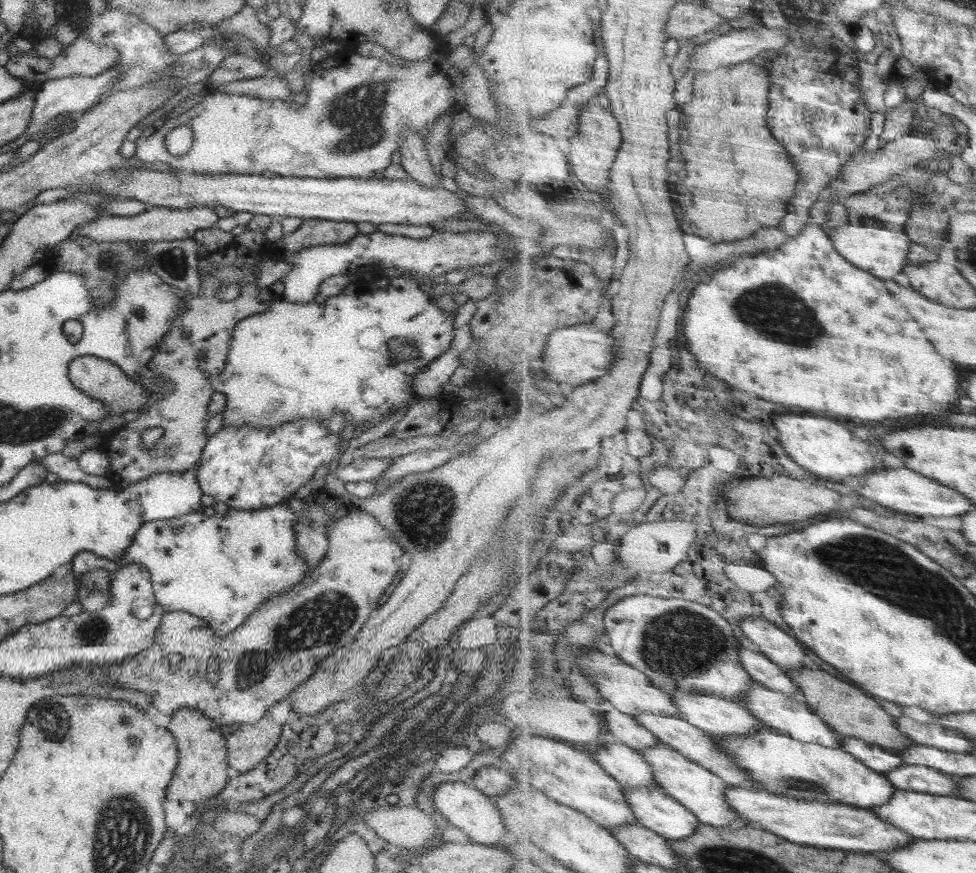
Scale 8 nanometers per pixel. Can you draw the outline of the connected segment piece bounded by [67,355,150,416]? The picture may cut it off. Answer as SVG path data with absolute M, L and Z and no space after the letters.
M82 355L73 358L68 365L70 384L84 391L88 397L98 399L107 408L108 416L121 415L122 412L137 411L146 404L150 392L144 385L130 380L129 376L118 365L112 364L92 355Z

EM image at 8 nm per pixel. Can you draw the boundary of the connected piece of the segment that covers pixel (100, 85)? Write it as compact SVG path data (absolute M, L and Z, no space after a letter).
M110 67L98 76L84 76L76 75L73 77L66 77L61 79L47 80L35 88L34 107L32 110L32 117L30 117L29 128L36 126L37 133L35 137L45 132L46 126L50 124L50 119L55 117L64 117L67 114L83 113L90 109L96 101L98 101L107 90L114 88L119 82L119 70Z

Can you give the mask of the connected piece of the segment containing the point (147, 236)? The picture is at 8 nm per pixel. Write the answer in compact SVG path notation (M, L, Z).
M206 206L194 208L164 208L148 207L146 211L132 215L105 215L91 220L89 223L77 226L71 238L86 237L98 242L144 242L151 244L155 241L173 241L192 239L197 230L214 227L219 219L216 212Z

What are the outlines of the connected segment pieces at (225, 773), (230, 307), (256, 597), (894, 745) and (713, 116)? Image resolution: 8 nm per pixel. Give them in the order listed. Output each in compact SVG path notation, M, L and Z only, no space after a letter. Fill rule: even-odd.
M180 707L172 714L167 731L170 731L177 740L178 766L172 775L166 798L178 801L190 800L196 806L200 806L203 800L209 799L226 786L227 780L239 776L242 772L236 772L228 764L228 740L221 732L221 725L215 720L204 716L198 710L190 707Z
M225 266L224 268L215 268L211 270L208 276L200 276L201 291L199 294L190 294L184 298L185 307L179 317L173 322L171 332L167 332L166 336L160 341L159 347L155 349L154 356L149 362L149 369L154 376L158 378L166 378L168 388L165 390L165 397L160 398L146 411L142 412L138 419L127 422L122 428L101 434L102 442L99 447L100 452L110 460L110 467L104 474L108 480L114 480L118 484L119 489L124 489L130 484L138 484L154 474L182 474L192 468L196 468L202 458L202 452L207 445L208 437L204 431L206 423L210 419L208 416L208 404L210 397L214 394L211 382L216 378L224 368L224 362L227 358L227 350L231 334L236 326L236 322L242 318L248 318L252 314L258 312L266 312L270 306L270 302L280 299L268 289L258 289L258 273L254 274L249 268L237 268L236 266ZM224 282L237 282L241 286L240 294L236 300L221 301L216 295L216 288ZM158 427L164 431L164 436L160 438L156 447L150 450L144 447L141 442L141 432L147 428Z
M327 489L311 495L304 493L306 508L302 512L292 512L286 502L254 511L229 508L225 516L217 513L206 516L201 510L168 520L154 520L142 524L136 531L122 558L113 561L93 552L80 551L71 560L71 570L76 582L80 582L82 575L90 570L105 568L112 574L128 563L143 564L150 571L154 597L164 612L183 610L202 618L209 631L226 636L266 599L286 593L309 575L313 567L296 552L294 527L298 519L306 519L306 525L324 532L336 518L346 517L342 506L332 519L320 508L333 497Z
M802 667L801 669L790 669L789 675L797 681L797 685L803 690L804 700L811 706L811 709L840 732L844 738L853 737L867 740L869 743L896 752L918 746L918 742L914 738L908 737L908 734L902 732L900 724L897 724L897 718L888 714L874 698L866 696L860 688L854 688L824 670L817 671Z
M752 61L730 67L720 67L714 72L700 72L694 79L694 93L690 101L680 105L680 120L684 131L678 129L679 146L686 168L684 182L678 196L672 198L676 218L684 233L702 236L712 242L742 240L754 236L763 228L782 226L792 198L801 182L800 168L790 158L784 141L768 128L771 100L771 76L764 67Z

